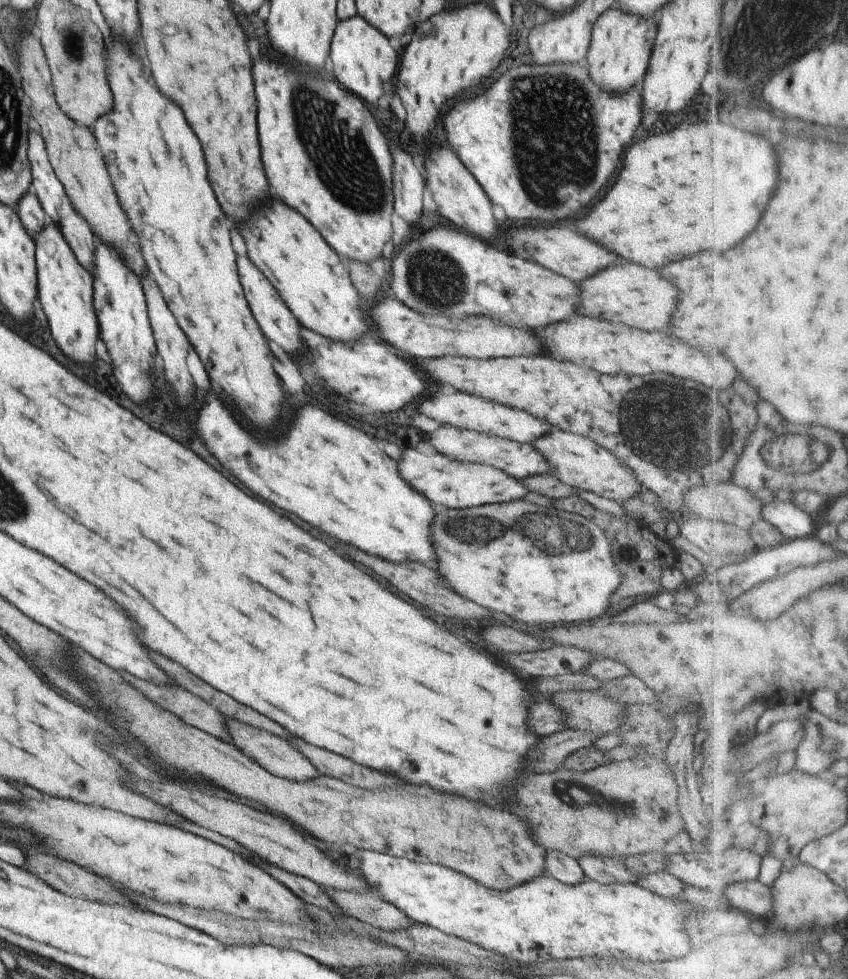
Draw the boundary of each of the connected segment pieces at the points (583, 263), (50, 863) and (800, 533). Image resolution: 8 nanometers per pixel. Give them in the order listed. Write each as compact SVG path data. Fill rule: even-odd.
M569 222L565 226L561 224L561 226L551 226L551 228L531 228L531 230L529 228L515 228L515 230L509 230L507 244L511 246L513 255L532 260L539 266L543 266L545 270L559 274L559 276L572 280L574 283L591 278L599 270L608 268L619 260L611 250L589 240L585 234L573 230L573 226ZM525 242L527 242L527 252L525 252Z
M43 852L31 854L23 862L23 870L43 880L51 890L59 894L81 900L101 900L107 904L113 902L129 906L125 896L113 892L113 888L105 880L101 880L99 876L95 876L85 868L79 868L73 862L61 860L59 856Z
M792 500L763 504L763 518L790 540L811 537L817 530L815 518L797 508Z

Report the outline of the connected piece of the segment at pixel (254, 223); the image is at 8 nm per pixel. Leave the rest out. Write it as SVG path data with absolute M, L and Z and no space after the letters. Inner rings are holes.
M271 202L261 212L257 212L257 216L251 216L251 222L243 226L239 234L245 240L247 258L251 264L255 264L255 268L271 282L271 286L277 290L281 300L285 300L287 308L303 328L309 328L333 342L359 342L361 334L372 331L366 311L359 308L360 294L353 288L346 267L343 268L337 254L327 248L317 230L311 228L303 216L291 208L285 208L281 202Z

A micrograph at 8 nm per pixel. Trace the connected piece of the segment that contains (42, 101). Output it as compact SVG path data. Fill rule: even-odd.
M28 29L21 30L25 36L19 40L19 54L15 53L18 62L17 70L21 77L23 92L29 98L30 118L39 125L49 164L57 180L61 182L67 198L71 200L73 210L83 220L87 220L94 239L101 240L105 246L115 250L115 254L123 260L127 270L131 270L137 277L143 276L146 266L139 252L139 244L133 240L135 234L131 230L131 224L117 202L111 178L103 166L101 153L98 151L95 137L92 134L93 130L87 130L87 126L75 124L59 108L54 98L51 77L41 44L39 44L36 33L29 32Z

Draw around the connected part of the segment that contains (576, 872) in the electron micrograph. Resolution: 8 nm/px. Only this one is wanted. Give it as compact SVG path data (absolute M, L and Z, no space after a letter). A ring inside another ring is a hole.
M550 849L544 850L543 870L546 875L563 884L579 884L585 878L577 859Z

